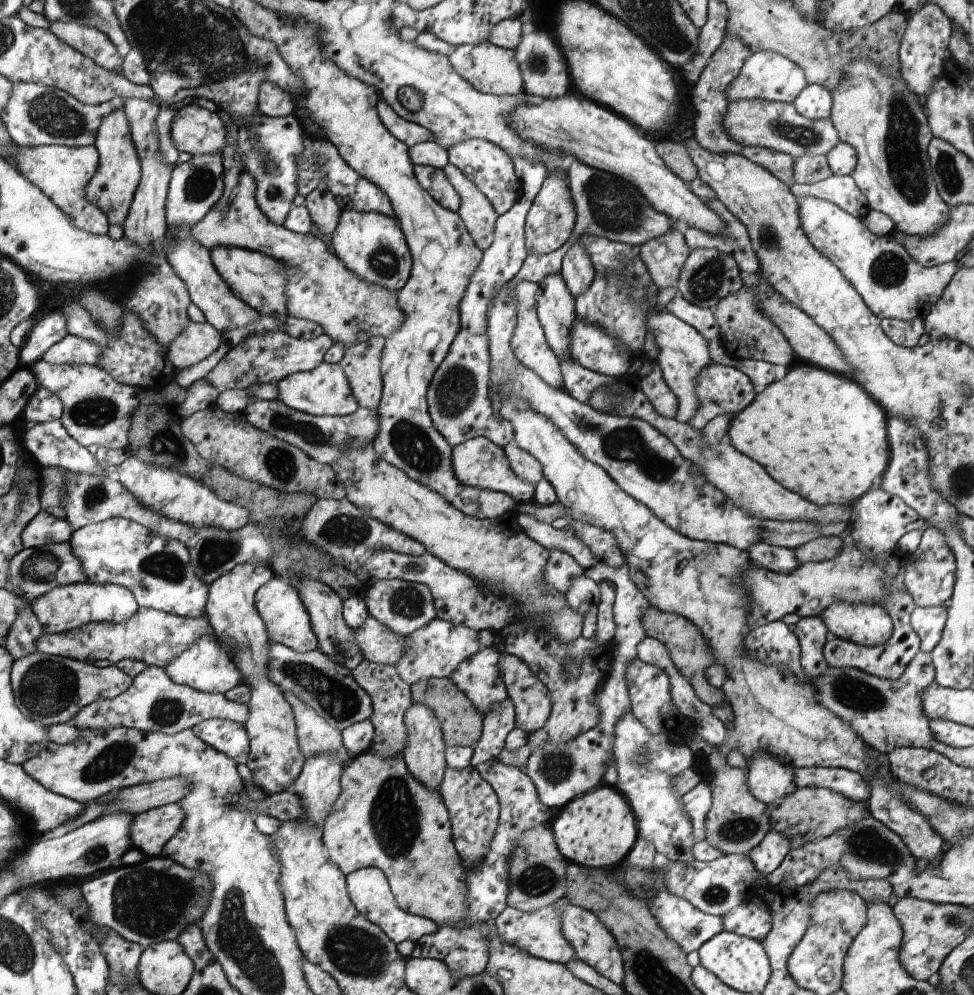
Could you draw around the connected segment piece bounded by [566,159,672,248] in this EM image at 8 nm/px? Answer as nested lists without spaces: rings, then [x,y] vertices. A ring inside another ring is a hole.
[[[578,159],[571,163],[566,172],[571,197],[578,213],[574,240],[578,240],[579,236],[586,232],[640,248],[645,242],[672,229],[671,219],[656,211],[644,198],[643,193],[623,178],[592,168]]]

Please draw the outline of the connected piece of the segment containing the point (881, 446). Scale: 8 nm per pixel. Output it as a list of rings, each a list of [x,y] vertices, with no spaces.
[[[806,364],[793,365],[786,375],[772,382],[742,412],[735,414],[727,432],[730,444],[759,462],[784,488],[806,500],[822,504],[846,504],[868,492],[887,469],[890,460],[886,434],[888,416],[853,378]]]

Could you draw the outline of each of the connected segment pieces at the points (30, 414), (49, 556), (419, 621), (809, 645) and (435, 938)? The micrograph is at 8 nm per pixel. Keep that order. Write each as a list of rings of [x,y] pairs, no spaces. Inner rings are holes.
[[[44,387],[31,396],[26,410],[22,412],[24,422],[45,423],[60,419],[63,413],[63,404],[60,397]]]
[[[69,542],[49,543],[38,548],[24,547],[9,562],[9,580],[30,601],[46,595],[54,587],[63,587],[88,581],[82,562],[72,552]]]
[[[382,579],[365,586],[363,599],[369,615],[387,625],[397,635],[411,635],[412,632],[418,631],[420,627],[427,625],[437,617],[435,597],[428,585],[422,583],[413,583],[400,579]]]
[[[800,617],[793,633],[801,646],[800,662],[807,678],[820,676],[830,667],[823,655],[823,646],[830,637],[830,632],[822,617]]]
[[[439,927],[434,934],[423,936],[414,943],[411,956],[416,958],[431,958],[444,961],[456,979],[473,977],[482,974],[487,967],[488,945],[487,928],[464,928],[462,930],[452,927]]]

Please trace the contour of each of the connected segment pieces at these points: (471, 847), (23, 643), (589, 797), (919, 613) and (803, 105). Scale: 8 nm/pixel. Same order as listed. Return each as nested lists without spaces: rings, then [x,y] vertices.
[[[472,766],[459,771],[447,767],[446,776],[438,792],[451,816],[452,834],[459,857],[468,868],[478,866],[491,849],[491,842],[499,823],[500,804],[497,794],[490,783],[480,776],[477,768]]]
[[[25,602],[20,610],[20,616],[15,620],[8,636],[7,648],[16,659],[34,653],[37,650],[37,640],[46,634],[42,623],[34,614],[30,604]]]
[[[610,785],[586,792],[584,796],[571,800],[554,817],[556,844],[568,862],[588,868],[613,868],[624,862],[636,844],[636,819],[633,808]]]
[[[947,606],[916,607],[911,614],[912,628],[919,634],[919,650],[930,653],[940,642],[947,621]]]
[[[806,85],[794,99],[793,105],[806,118],[826,120],[831,118],[833,98],[822,85]]]

